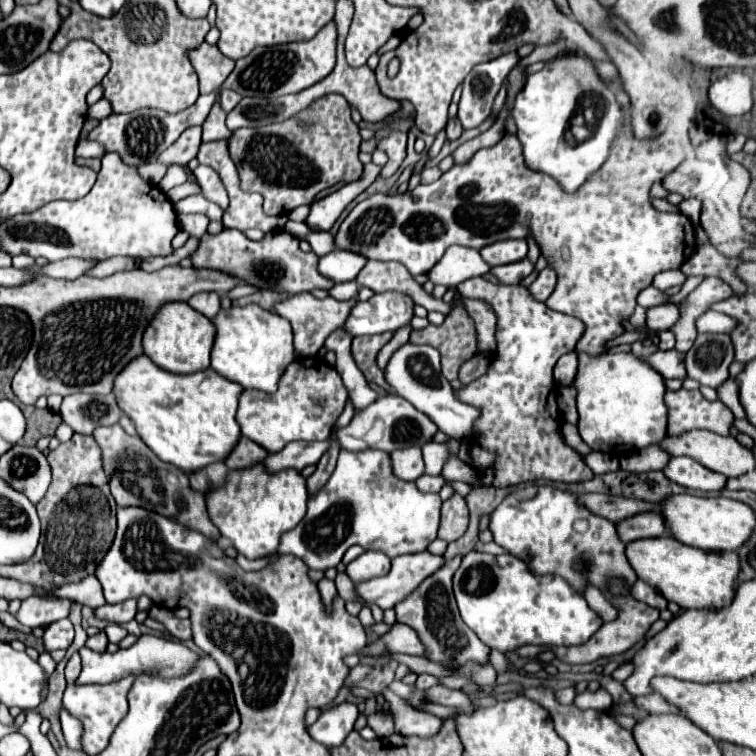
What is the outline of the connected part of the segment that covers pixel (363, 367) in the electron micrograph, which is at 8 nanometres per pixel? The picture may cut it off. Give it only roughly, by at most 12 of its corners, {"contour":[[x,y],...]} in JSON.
{"contour":[[394,333],[352,339],[352,357],[368,383],[388,389],[376,353]]}

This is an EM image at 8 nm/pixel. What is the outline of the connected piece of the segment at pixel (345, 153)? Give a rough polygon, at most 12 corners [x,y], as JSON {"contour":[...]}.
{"contour":[[348,101],[228,139],[240,189],[286,215],[362,177]]}

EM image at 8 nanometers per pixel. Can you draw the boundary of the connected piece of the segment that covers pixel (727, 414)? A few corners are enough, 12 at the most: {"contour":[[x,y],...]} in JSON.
{"contour":[[668,391],[668,435],[728,435],[734,415],[700,391]]}

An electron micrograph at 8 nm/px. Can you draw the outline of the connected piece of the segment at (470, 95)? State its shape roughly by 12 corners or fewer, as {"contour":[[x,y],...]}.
{"contour":[[516,51],[476,65],[464,79],[458,119],[474,129],[488,119]]}

